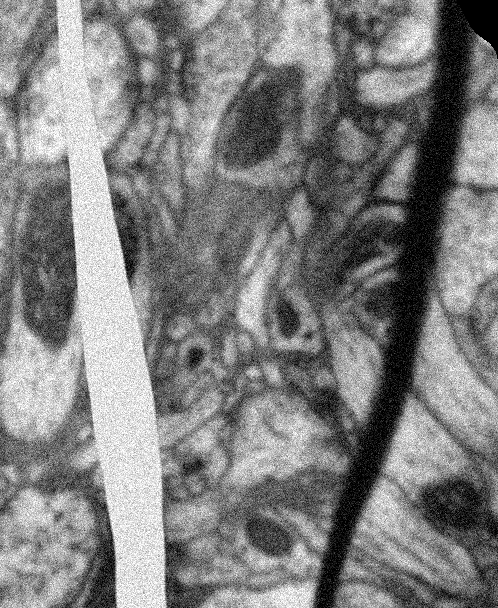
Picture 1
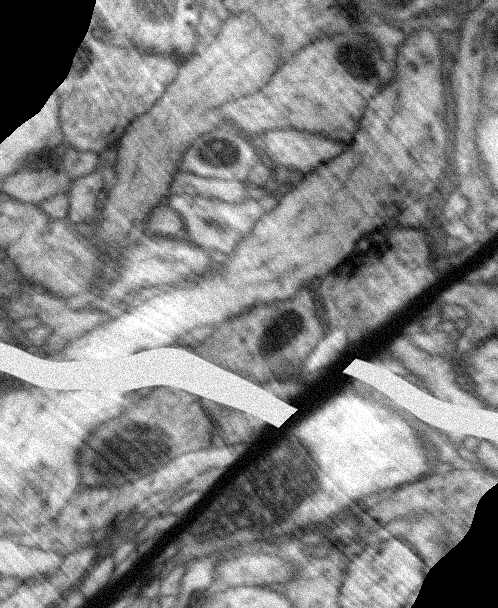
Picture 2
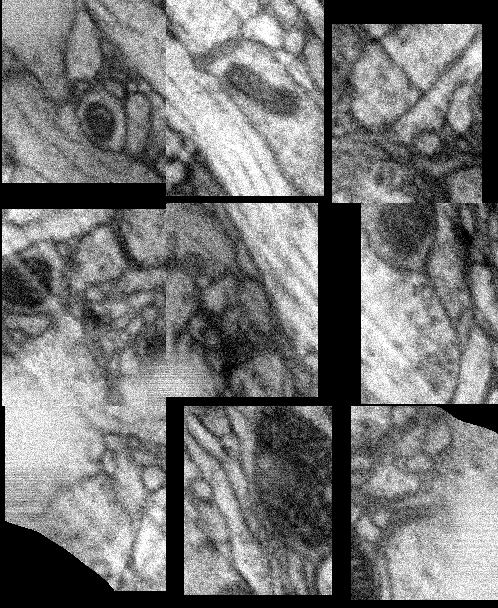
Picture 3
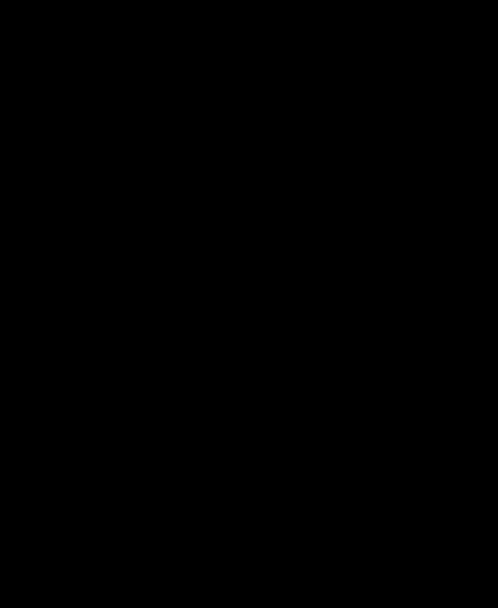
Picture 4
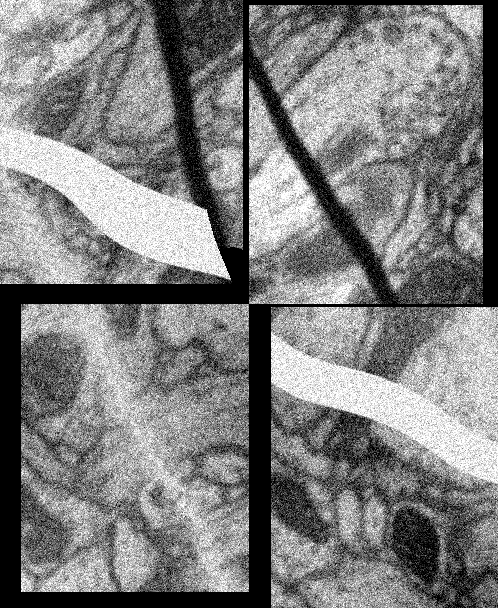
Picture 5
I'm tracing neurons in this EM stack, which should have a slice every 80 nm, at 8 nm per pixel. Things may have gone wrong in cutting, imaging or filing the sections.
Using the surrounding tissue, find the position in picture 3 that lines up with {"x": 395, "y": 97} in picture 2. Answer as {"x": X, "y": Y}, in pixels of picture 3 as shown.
{"x": 350, "y": 192}

